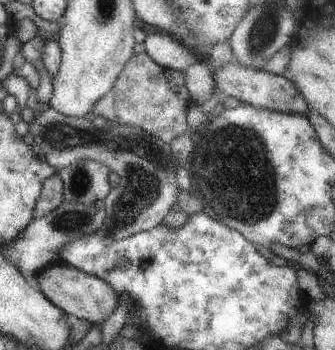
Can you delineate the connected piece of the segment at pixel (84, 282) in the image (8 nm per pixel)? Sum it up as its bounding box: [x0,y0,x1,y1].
[35,262,119,323]

